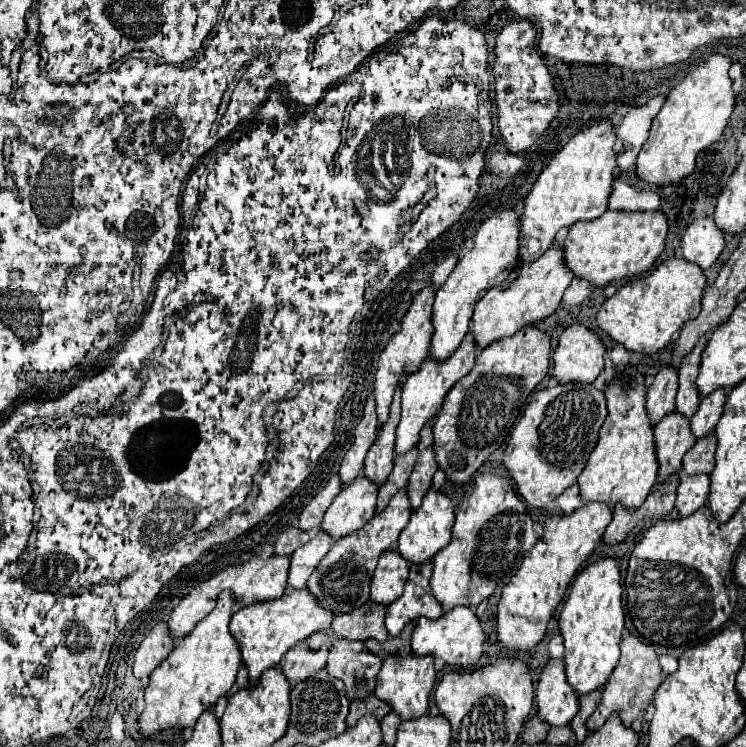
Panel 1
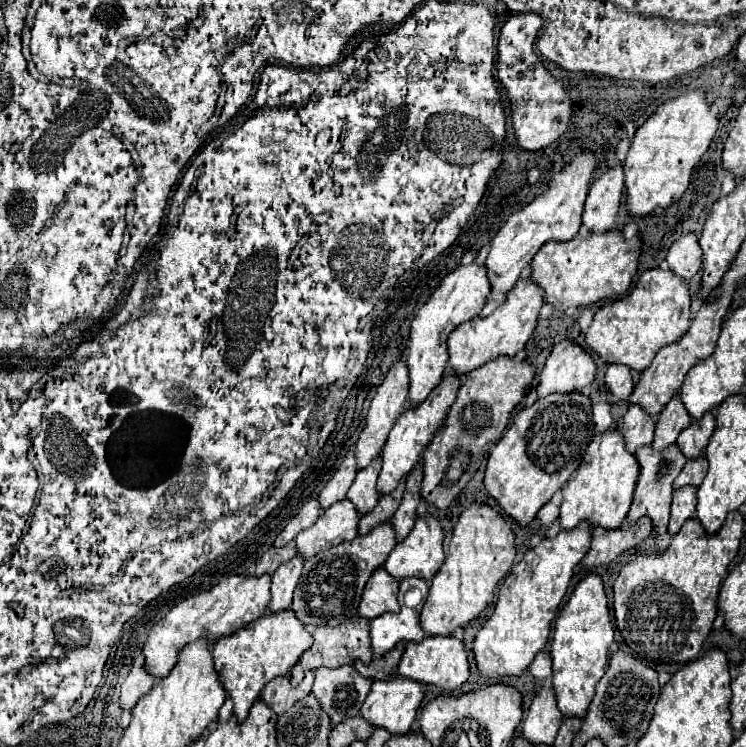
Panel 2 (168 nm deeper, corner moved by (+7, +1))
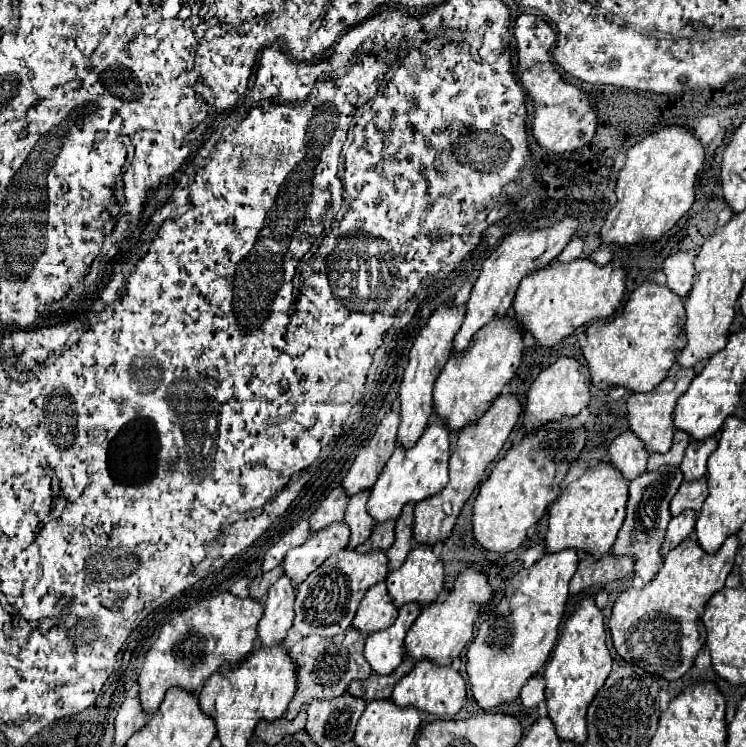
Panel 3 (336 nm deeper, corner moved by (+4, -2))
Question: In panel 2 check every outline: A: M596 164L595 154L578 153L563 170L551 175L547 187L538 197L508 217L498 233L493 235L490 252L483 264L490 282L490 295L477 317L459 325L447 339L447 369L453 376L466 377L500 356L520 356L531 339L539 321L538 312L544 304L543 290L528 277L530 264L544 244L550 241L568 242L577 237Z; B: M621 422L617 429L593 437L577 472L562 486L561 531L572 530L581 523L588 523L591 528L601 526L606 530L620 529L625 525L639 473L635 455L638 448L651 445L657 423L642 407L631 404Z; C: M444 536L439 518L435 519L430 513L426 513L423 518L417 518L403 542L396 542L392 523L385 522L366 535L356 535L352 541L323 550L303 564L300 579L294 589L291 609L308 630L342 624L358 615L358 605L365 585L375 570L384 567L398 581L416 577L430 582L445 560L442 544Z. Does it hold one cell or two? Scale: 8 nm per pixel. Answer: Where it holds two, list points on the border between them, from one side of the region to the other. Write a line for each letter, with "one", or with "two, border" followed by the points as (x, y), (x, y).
A: two, border (527, 276), (524, 275), (507, 292), (505, 300), (488, 315), (477, 317)
B: two, border (618, 427), (625, 448), (634, 455)
C: two, border (396, 542), (386, 556), (383, 566)

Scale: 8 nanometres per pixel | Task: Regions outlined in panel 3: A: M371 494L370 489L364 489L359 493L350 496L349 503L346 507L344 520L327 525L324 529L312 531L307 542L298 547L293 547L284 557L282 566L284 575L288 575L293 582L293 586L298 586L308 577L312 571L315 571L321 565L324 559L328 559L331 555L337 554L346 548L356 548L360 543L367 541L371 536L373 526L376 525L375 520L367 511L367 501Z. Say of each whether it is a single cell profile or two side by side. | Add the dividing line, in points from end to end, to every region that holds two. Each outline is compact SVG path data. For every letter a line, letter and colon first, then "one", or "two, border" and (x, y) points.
A: two, border (344, 519), (344, 522), (349, 527), (348, 547)

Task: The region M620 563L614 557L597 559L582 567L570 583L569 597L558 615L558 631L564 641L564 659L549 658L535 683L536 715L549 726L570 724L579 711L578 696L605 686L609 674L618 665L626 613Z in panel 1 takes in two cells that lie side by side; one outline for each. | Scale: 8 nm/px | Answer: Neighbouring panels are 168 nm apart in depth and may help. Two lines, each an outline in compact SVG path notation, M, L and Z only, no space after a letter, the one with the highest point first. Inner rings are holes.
M603 557L582 567L569 586L569 597L563 604L558 618L558 631L564 641L565 674L577 695L592 693L605 686L609 674L618 665L620 641L625 633L625 590L621 586L621 561Z
M549 658L535 683L536 715L549 726L570 724L579 711L576 691L569 685L564 659Z

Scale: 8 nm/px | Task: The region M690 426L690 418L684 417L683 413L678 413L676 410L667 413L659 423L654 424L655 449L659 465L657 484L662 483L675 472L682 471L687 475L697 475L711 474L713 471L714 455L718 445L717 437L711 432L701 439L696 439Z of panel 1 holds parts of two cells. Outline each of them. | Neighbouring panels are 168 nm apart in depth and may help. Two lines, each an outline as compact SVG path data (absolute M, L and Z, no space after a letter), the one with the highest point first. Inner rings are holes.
M676 410L667 413L659 423L654 424L659 465L657 484L665 481L672 473L681 472L683 456L697 442L690 426L690 418Z
M714 432L709 433L691 446L682 458L682 472L687 475L711 474L715 467L715 451L718 439Z

